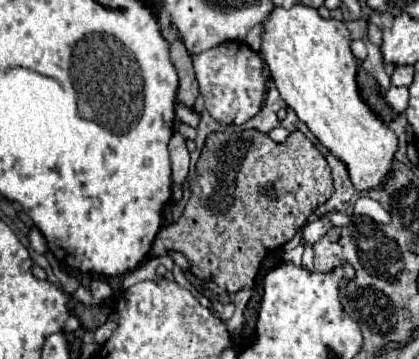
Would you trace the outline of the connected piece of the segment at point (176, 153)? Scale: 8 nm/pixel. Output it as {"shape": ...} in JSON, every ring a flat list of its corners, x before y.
{"shape":[[176,130,170,138,170,160,172,160,172,176,174,176,174,188,172,188,172,198,174,202,180,200,182,196,182,182,188,174,190,166,190,152,186,148,186,138]]}

